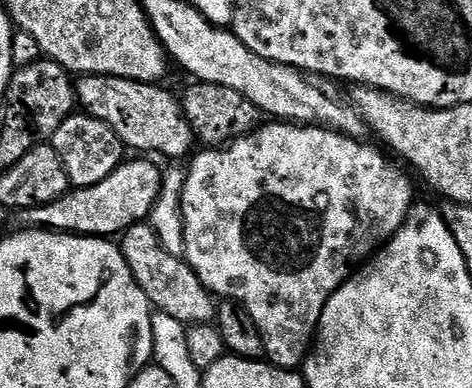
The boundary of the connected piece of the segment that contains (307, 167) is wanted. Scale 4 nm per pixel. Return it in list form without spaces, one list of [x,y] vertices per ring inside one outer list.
[[[269,120],[266,123],[266,126],[265,123],[258,125],[256,130],[252,130],[250,134],[244,134],[242,138],[234,138],[224,148],[202,149],[200,151],[202,154],[188,163],[190,166],[187,166],[181,193],[181,215],[185,229],[183,257],[210,294],[221,300],[239,302],[243,308],[247,308],[247,312],[251,312],[251,320],[259,324],[259,332],[263,336],[265,358],[272,365],[279,366],[283,370],[296,371],[304,363],[305,355],[312,347],[317,325],[323,316],[323,308],[327,300],[331,300],[334,292],[347,279],[352,278],[409,219],[409,212],[415,205],[413,182],[396,166],[398,163],[388,153],[380,154],[375,147],[368,146],[368,141],[349,138],[345,134],[338,134],[335,130],[327,130],[323,126],[299,126],[280,120]]]

